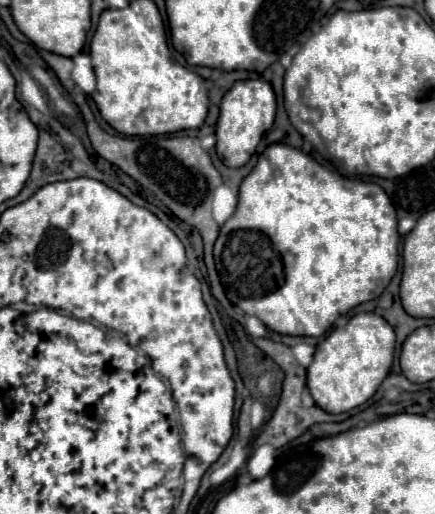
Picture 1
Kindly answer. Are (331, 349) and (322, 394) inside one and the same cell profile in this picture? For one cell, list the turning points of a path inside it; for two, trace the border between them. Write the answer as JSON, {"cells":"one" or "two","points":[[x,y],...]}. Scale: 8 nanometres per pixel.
{"cells":"one","points":[[322,387]]}

